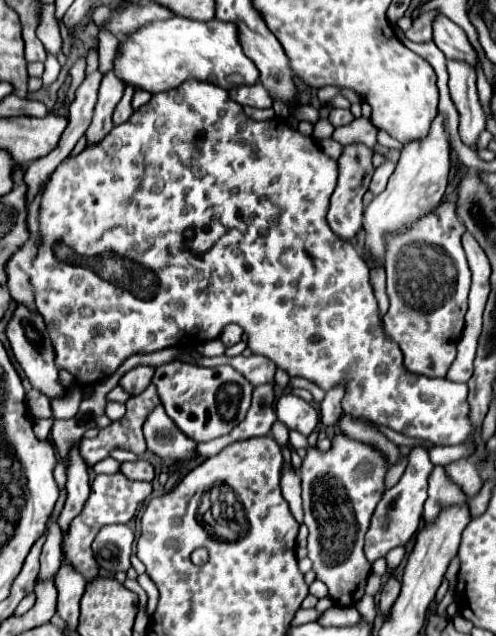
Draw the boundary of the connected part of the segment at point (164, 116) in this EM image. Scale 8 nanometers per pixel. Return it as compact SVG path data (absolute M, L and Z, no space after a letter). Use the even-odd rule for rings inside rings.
M187 79L185 83L181 83L181 87L173 91L153 95L149 103L139 107L139 119L133 117L113 127L99 143L91 143L79 155L67 157L57 167L57 171L51 175L51 181L43 189L39 207L39 243L37 243L37 255L33 259L31 285L35 289L35 305L43 315L47 331L51 335L57 369L69 371L81 387L95 387L97 383L113 375L121 367L121 363L131 355L153 353L167 347L189 347L207 343L211 339L217 339L225 329L225 325L235 323L247 333L247 346L252 353L269 357L289 377L309 379L323 391L329 391L337 383L343 383L345 387L345 397L341 401L343 413L353 417L365 417L377 425L385 425L397 433L421 439L431 445L463 443L471 431L471 423L467 419L469 413L467 385L449 381L445 377L417 375L405 369L401 349L383 331L377 299L373 295L373 287L369 281L369 267L363 263L361 255L349 241L333 235L333 229L327 223L329 199L335 189L335 181L337 181L337 161L327 157L319 149L315 139L305 137L299 131L291 131L285 121L279 121L279 117L269 121L253 121L245 117L241 105L231 101L225 89L213 87L213 83L205 83L201 79ZM107 251L113 251L121 257L127 257L129 261L139 263L141 275L131 279L125 287L117 287L113 283L99 279L91 269L83 267L79 261L73 261L73 255L93 257Z

